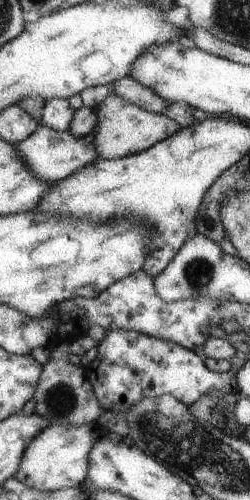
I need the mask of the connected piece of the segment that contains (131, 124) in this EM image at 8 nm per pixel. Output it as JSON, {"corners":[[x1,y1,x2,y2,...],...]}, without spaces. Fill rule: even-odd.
{"corners":[[111,92,95,107,97,126,93,130,93,143,101,159,117,159,144,152,180,130,179,124,164,114,151,113]]}

